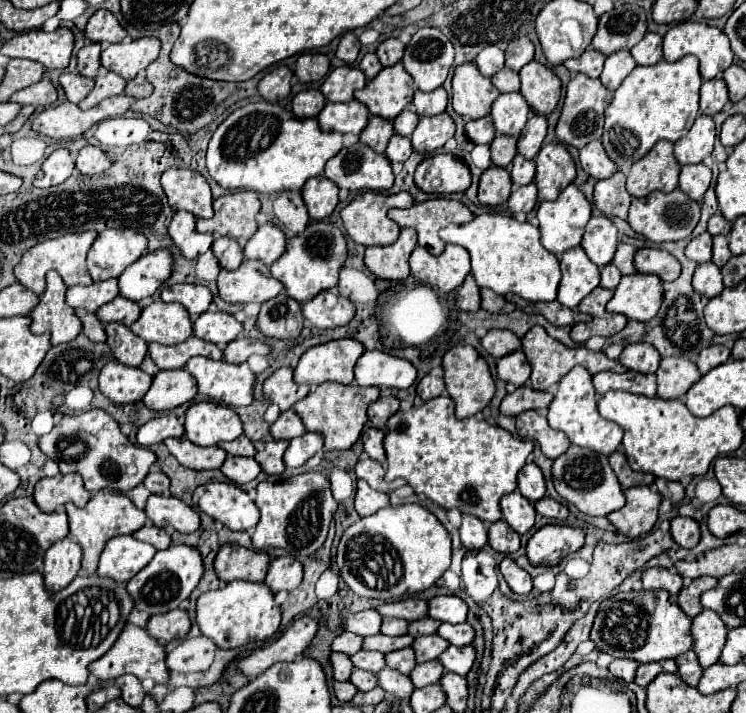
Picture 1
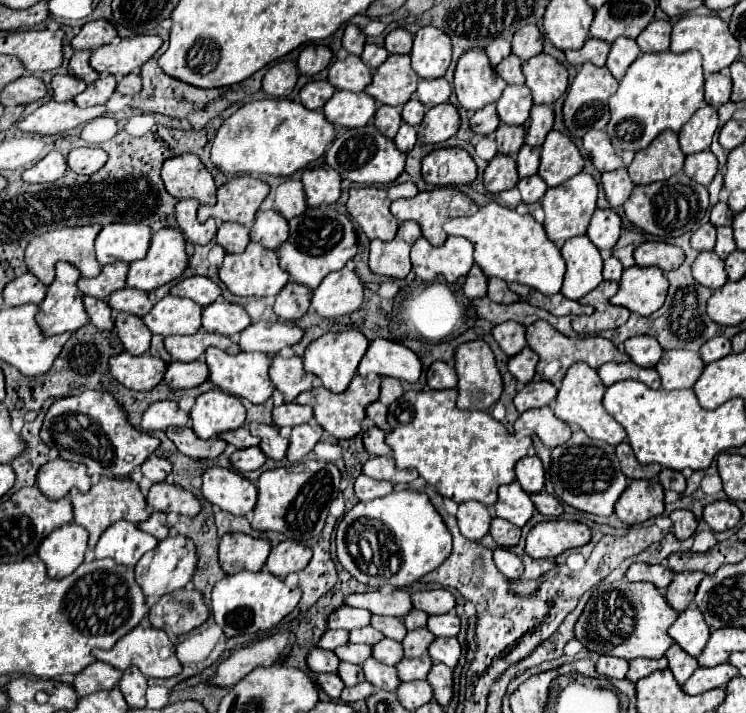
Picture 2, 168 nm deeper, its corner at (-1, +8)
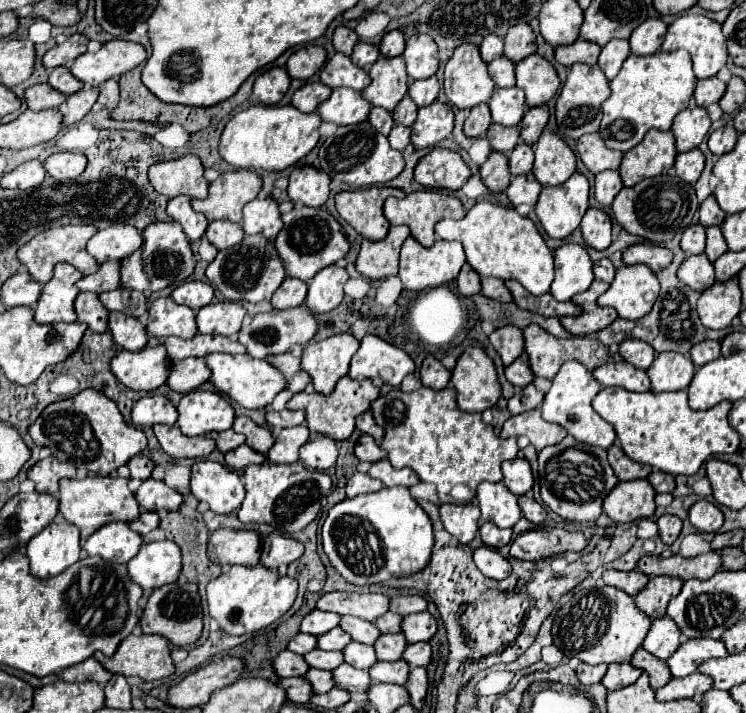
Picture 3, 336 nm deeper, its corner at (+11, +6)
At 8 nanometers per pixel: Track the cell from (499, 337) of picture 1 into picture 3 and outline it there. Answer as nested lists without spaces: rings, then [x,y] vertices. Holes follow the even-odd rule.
[[[504,326],[490,334],[490,344],[500,354],[504,366],[512,364],[524,352],[524,336],[516,326]]]

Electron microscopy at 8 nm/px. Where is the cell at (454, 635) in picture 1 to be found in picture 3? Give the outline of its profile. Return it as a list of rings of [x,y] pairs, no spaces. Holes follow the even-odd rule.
[[[428,612],[408,614],[402,620],[402,634],[408,644],[414,642],[426,642],[436,634],[436,620]]]

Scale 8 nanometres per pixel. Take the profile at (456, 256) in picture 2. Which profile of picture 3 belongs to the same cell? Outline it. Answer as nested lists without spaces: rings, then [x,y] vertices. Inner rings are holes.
[[[410,236],[410,238],[406,238],[406,242],[402,244],[402,250],[400,250],[400,274],[398,276],[400,276],[406,290],[420,292],[420,290],[436,288],[440,284],[446,284],[446,282],[454,280],[464,262],[466,262],[466,256],[464,256],[464,250],[462,250],[460,242],[438,240],[438,242],[434,242],[432,248],[424,248],[422,244],[418,244]]]

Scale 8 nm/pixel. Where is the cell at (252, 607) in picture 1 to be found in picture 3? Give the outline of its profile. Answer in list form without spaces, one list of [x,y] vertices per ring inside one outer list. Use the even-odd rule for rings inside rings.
[[[232,566],[226,574],[220,574],[208,584],[208,610],[210,616],[228,634],[246,634],[270,626],[282,614],[286,614],[298,592],[298,582],[290,576],[280,576],[276,570],[256,566]]]

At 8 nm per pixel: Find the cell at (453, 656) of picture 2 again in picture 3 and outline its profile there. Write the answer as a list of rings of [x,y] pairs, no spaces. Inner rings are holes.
[[[418,642],[418,644],[408,644],[402,660],[406,660],[410,666],[428,666],[432,658],[432,648],[428,642]]]

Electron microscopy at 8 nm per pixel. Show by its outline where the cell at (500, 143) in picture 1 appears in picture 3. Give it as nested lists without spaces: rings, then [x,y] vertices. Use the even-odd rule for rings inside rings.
[[[492,124],[486,132],[492,148],[496,152],[510,152],[516,144],[518,144],[518,138],[520,138],[520,128],[506,128],[506,126],[500,126],[500,124]]]

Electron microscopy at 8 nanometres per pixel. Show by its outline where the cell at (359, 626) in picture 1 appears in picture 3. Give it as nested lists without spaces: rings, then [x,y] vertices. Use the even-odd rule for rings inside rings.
[[[312,610],[304,616],[302,624],[300,624],[300,632],[312,634],[312,636],[320,636],[332,628],[336,628],[340,622],[340,616],[332,614],[332,612],[322,612],[322,610]]]

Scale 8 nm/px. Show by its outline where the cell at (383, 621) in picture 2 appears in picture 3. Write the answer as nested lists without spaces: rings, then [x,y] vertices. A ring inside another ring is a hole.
[[[342,616],[340,618],[340,628],[350,634],[350,638],[354,642],[362,642],[362,644],[374,644],[376,638],[380,636],[380,632],[376,632],[376,626],[372,622],[354,618],[354,616]]]

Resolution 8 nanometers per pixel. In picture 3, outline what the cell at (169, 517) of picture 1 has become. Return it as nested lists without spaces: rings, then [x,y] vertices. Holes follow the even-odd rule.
[[[154,478],[144,480],[135,494],[140,512],[158,511],[160,508],[176,510],[182,504],[182,496],[176,490],[168,488],[162,480],[154,480]]]

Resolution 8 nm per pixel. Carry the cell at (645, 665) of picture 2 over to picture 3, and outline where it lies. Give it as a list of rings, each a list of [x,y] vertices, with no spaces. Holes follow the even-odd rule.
[[[610,664],[606,676],[602,678],[602,684],[608,692],[612,690],[620,690],[624,686],[630,686],[634,680],[638,680],[640,672],[636,672],[636,668],[632,668],[632,664]]]

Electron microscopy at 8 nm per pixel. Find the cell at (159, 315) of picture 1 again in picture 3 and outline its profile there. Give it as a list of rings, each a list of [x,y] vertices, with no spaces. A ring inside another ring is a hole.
[[[158,298],[150,304],[148,308],[148,324],[146,324],[146,330],[150,336],[156,336],[156,338],[168,338],[168,336],[178,336],[178,338],[194,338],[196,332],[198,332],[198,326],[196,326],[196,314],[192,308],[188,306],[178,306],[172,298]]]

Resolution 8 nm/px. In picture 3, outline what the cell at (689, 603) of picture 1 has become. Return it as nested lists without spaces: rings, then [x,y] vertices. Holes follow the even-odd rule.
[[[656,576],[656,578],[650,578],[648,584],[634,596],[634,602],[652,620],[662,618],[666,614],[668,600],[674,598],[680,592],[680,588],[682,588],[680,578]]]

